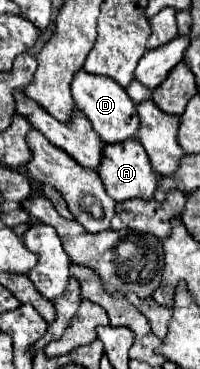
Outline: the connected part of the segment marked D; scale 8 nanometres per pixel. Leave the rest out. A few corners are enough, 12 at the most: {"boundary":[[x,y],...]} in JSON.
{"boundary":[[78,70],[74,104],[102,142],[138,130],[136,104],[112,78]]}

